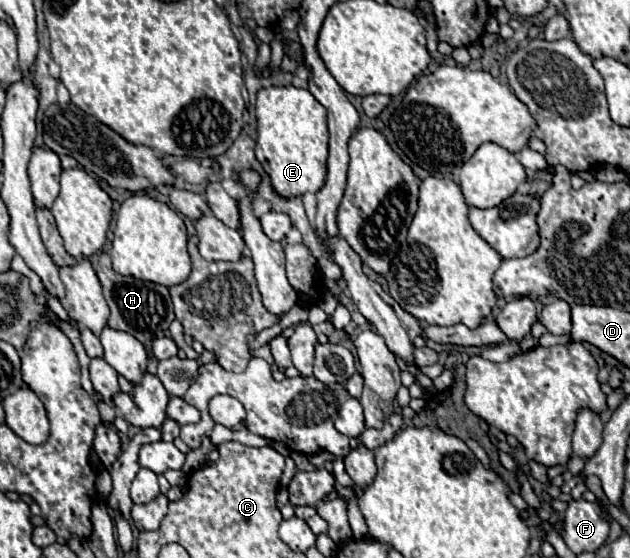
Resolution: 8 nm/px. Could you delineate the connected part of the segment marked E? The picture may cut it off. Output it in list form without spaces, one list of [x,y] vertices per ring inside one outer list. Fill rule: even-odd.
[[[269,86],[257,92],[257,146],[255,156],[271,178],[273,190],[289,200],[305,192],[319,192],[327,178],[327,112],[309,90]]]

